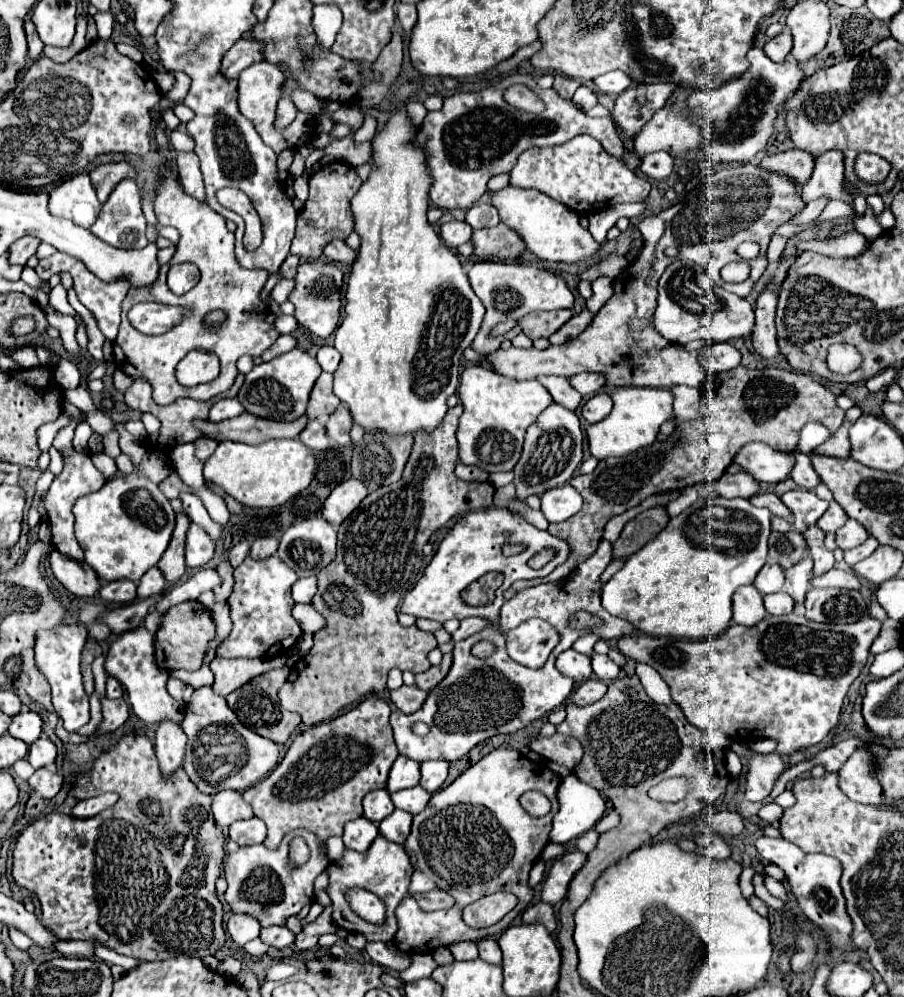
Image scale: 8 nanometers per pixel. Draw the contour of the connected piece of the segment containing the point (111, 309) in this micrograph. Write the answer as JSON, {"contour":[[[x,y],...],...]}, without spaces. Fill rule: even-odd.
{"contour":[[[54,253],[52,257],[46,257],[46,259],[40,259],[38,265],[36,265],[36,273],[48,281],[52,277],[52,271],[68,271],[74,279],[74,289],[78,293],[78,299],[80,303],[94,315],[94,319],[98,321],[98,329],[104,333],[106,339],[116,339],[116,333],[118,333],[118,325],[120,325],[120,303],[122,299],[126,297],[128,289],[130,289],[130,283],[126,279],[118,279],[114,283],[104,283],[102,279],[98,279],[96,275],[88,273],[86,265],[76,259],[76,257],[70,257],[70,255],[64,255],[64,253]]]}

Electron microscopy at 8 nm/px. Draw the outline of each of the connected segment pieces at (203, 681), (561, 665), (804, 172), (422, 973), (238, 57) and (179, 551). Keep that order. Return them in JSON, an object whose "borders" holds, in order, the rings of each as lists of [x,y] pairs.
{"borders":[[[[204,663],[204,667],[198,669],[198,671],[194,671],[194,673],[180,669],[180,671],[176,671],[174,675],[176,675],[180,681],[184,681],[184,683],[188,683],[188,685],[194,685],[194,687],[212,685],[212,683],[214,683],[214,673],[212,673],[212,669],[210,669],[208,663]]],[[[568,649],[568,651],[560,653],[558,659],[556,659],[556,667],[558,667],[560,673],[572,677],[576,683],[586,681],[592,675],[590,657],[582,655],[582,653],[576,653],[574,649]]],[[[790,149],[790,151],[784,151],[784,153],[778,153],[778,155],[766,155],[760,163],[764,169],[772,169],[772,171],[784,171],[786,175],[792,175],[796,179],[796,183],[802,183],[808,181],[808,177],[812,175],[812,167],[814,167],[814,157],[808,153],[808,151],[802,151],[802,149]]],[[[416,953],[416,955],[412,955],[410,967],[400,973],[400,979],[402,981],[416,981],[416,979],[430,978],[434,967],[438,967],[438,963],[432,959],[432,955]]],[[[240,39],[222,59],[222,65],[220,65],[220,73],[226,77],[226,79],[238,79],[240,71],[256,61],[262,61],[262,55],[260,55],[260,43],[252,41],[252,39]]],[[[186,513],[176,515],[176,529],[172,533],[172,541],[168,549],[164,551],[158,567],[164,573],[168,585],[174,585],[180,581],[180,577],[186,573],[186,563],[184,563],[184,543],[186,543],[186,533],[188,533],[190,521]]]]}

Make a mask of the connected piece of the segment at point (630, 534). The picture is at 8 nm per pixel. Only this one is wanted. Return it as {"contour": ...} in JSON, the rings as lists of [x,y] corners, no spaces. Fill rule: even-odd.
{"contour":[[[652,507],[632,521],[626,523],[620,537],[614,541],[612,559],[628,559],[632,553],[642,549],[648,541],[652,541],[668,523],[664,507]]]}

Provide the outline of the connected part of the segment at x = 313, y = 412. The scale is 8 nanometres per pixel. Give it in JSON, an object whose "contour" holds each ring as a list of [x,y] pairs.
{"contour":[[[322,373],[310,393],[308,417],[310,419],[326,419],[336,409],[336,405],[340,405],[340,399],[336,399],[336,395],[332,393],[332,375]]]}

